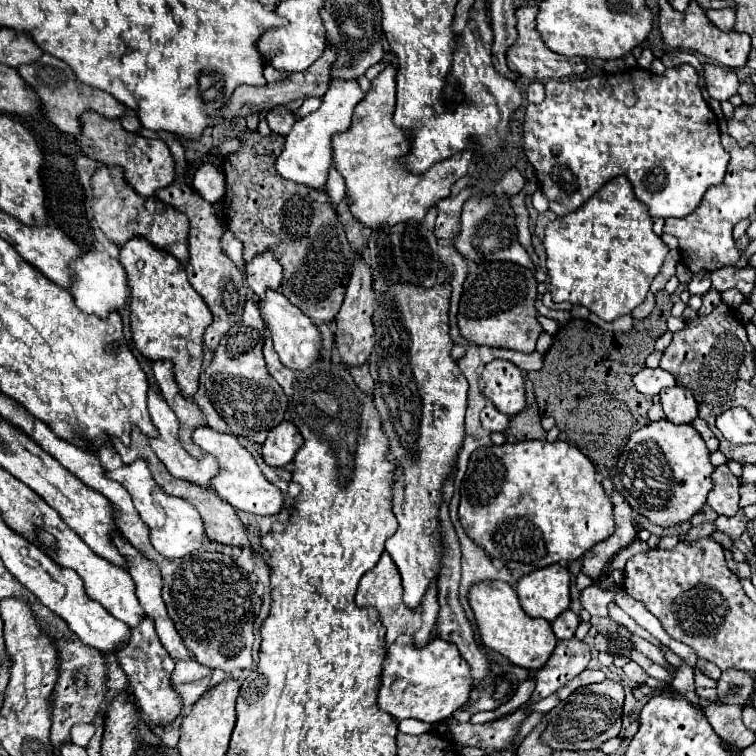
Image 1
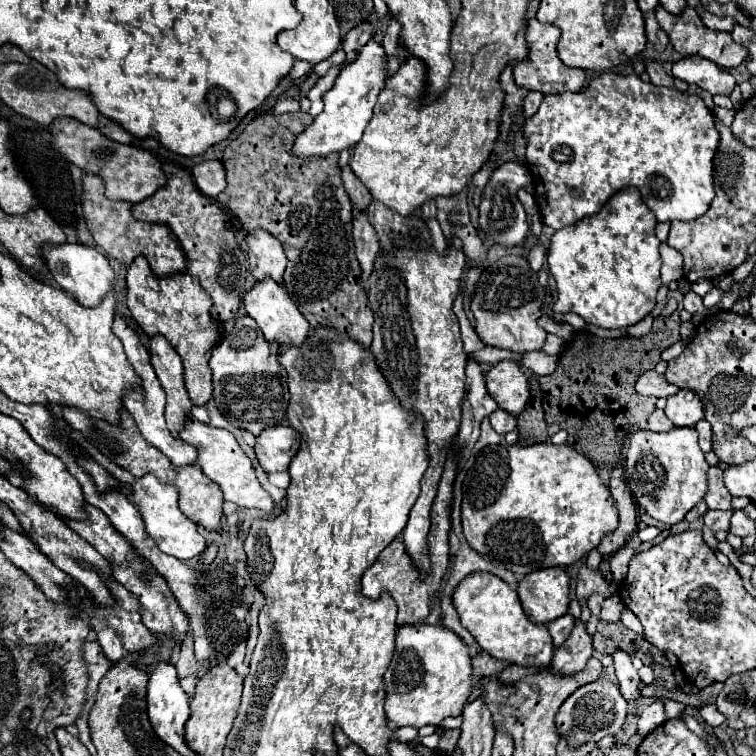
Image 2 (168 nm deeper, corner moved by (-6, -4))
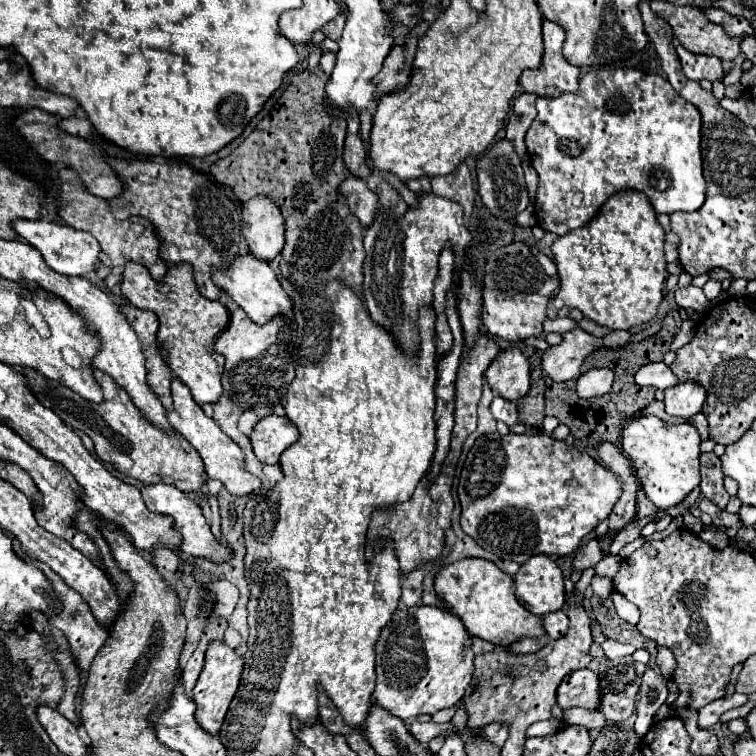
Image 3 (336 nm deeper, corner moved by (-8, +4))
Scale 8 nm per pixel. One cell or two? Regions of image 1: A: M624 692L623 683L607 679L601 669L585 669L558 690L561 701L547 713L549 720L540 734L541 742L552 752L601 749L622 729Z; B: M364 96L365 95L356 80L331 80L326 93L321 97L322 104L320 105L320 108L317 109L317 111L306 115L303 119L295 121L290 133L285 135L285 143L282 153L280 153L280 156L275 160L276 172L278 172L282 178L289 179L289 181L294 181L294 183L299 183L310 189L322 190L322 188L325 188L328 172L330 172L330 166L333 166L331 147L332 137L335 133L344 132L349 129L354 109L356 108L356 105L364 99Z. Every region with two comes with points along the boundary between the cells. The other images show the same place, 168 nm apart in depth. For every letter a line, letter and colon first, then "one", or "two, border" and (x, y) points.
A: two, border (606, 679), (582, 685), (561, 700)
B: one

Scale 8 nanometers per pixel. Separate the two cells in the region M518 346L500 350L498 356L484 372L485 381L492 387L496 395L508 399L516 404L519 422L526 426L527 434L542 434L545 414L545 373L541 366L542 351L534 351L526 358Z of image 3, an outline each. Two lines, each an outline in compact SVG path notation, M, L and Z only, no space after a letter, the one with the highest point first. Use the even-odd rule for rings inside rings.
M518 346L500 350L484 372L485 381L496 395L515 404L529 391L531 373L528 358Z
M534 351L528 358L531 385L528 393L516 403L519 422L526 426L527 434L542 434L545 414L545 373L541 366L542 351Z

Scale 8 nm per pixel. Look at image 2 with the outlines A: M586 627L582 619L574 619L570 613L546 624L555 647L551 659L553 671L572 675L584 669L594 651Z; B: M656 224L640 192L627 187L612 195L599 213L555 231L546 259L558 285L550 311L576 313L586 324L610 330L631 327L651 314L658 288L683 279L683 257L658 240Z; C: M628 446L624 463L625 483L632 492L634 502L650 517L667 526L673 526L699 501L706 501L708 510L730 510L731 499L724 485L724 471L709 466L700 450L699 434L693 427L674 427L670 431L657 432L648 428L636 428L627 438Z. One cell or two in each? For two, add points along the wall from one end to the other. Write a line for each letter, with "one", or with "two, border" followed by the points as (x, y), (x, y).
A: two, border (575, 619), (569, 635), (555, 648)
B: two, border (661, 242), (658, 245), (658, 251), (662, 283)
C: two, border (709, 466), (705, 472), (707, 490), (703, 495), (703, 499)

